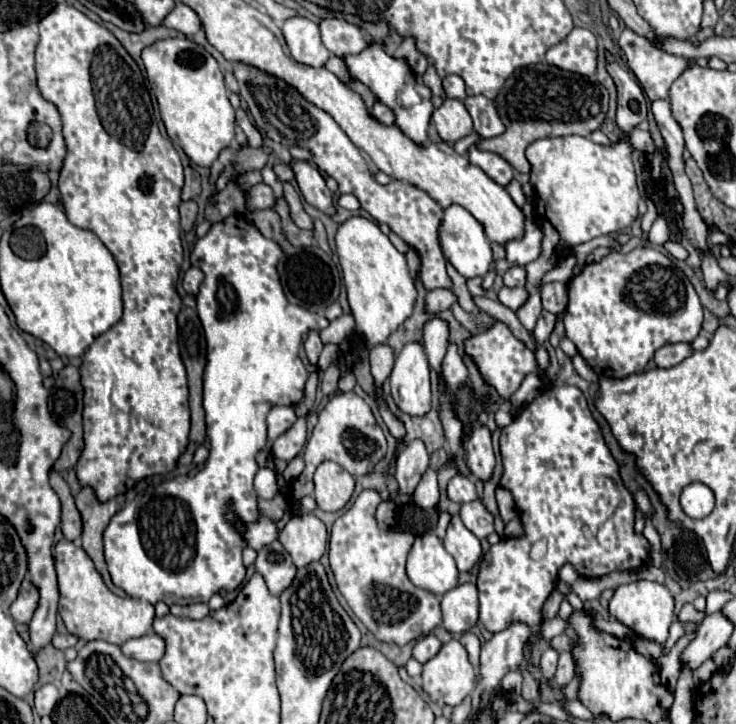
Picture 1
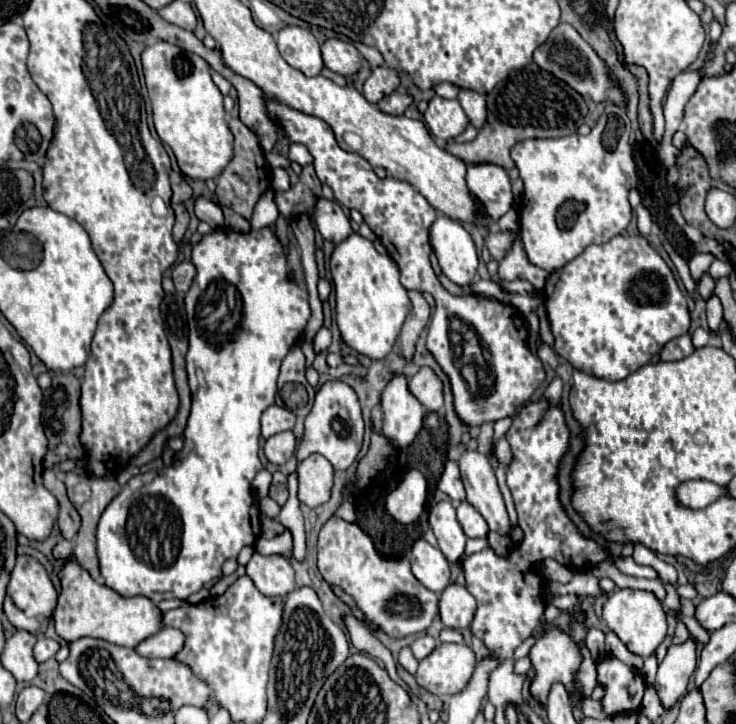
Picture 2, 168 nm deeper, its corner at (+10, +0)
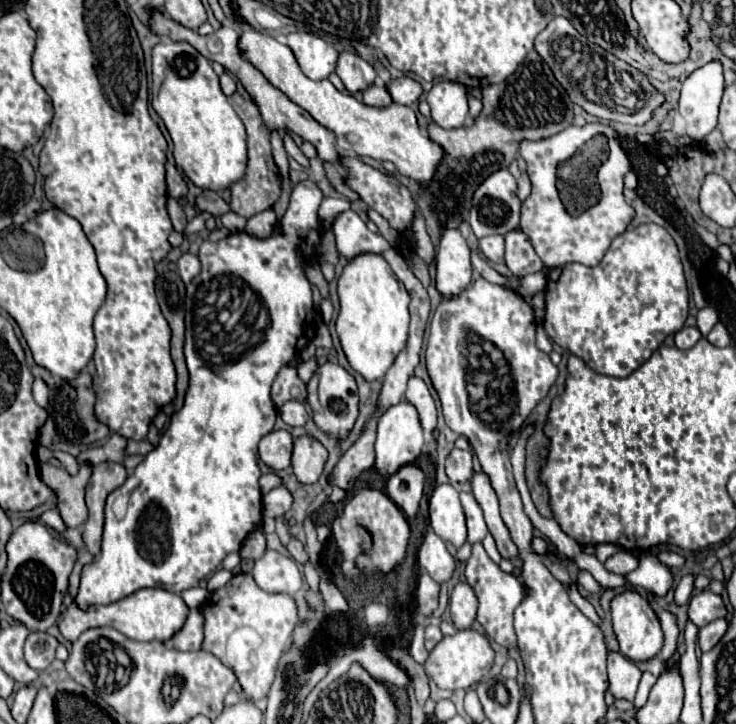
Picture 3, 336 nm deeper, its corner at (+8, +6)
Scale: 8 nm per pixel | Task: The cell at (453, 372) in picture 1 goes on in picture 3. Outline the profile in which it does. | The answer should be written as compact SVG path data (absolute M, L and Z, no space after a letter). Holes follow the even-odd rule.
M413 375L409 379L405 399L417 407L423 429L433 431L437 427L437 405L435 405L435 399L431 397L431 393L429 393L429 389L421 377Z

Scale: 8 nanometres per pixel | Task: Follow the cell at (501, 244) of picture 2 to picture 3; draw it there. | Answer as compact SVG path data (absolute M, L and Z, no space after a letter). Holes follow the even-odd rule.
M501 235L483 237L483 239L479 241L479 247L481 247L483 255L485 255L489 261L493 261L493 263L497 263L497 261L503 259L503 237L501 237Z

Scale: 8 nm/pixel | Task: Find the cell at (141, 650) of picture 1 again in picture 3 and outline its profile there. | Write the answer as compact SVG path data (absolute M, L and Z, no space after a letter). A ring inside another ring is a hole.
M191 609L187 615L187 621L183 623L183 629L171 637L171 641L163 641L167 649L179 649L179 651L199 651L203 641L203 615L199 609Z

